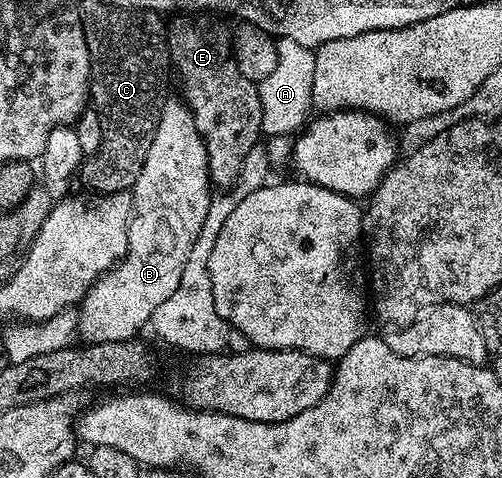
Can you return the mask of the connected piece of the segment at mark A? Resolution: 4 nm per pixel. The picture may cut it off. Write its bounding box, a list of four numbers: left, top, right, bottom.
[257,36,315,137]

